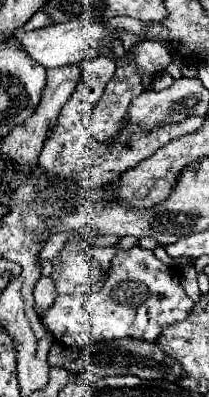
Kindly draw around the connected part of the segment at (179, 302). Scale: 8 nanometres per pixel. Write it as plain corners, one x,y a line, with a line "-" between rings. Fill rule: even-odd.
135,246
115,254
101,290
91,294
59,294
55,302
39,314
39,318
57,342
81,348
91,342
119,338
155,342
163,326
187,318
191,310
193,300
185,294
179,272
155,258
153,250

